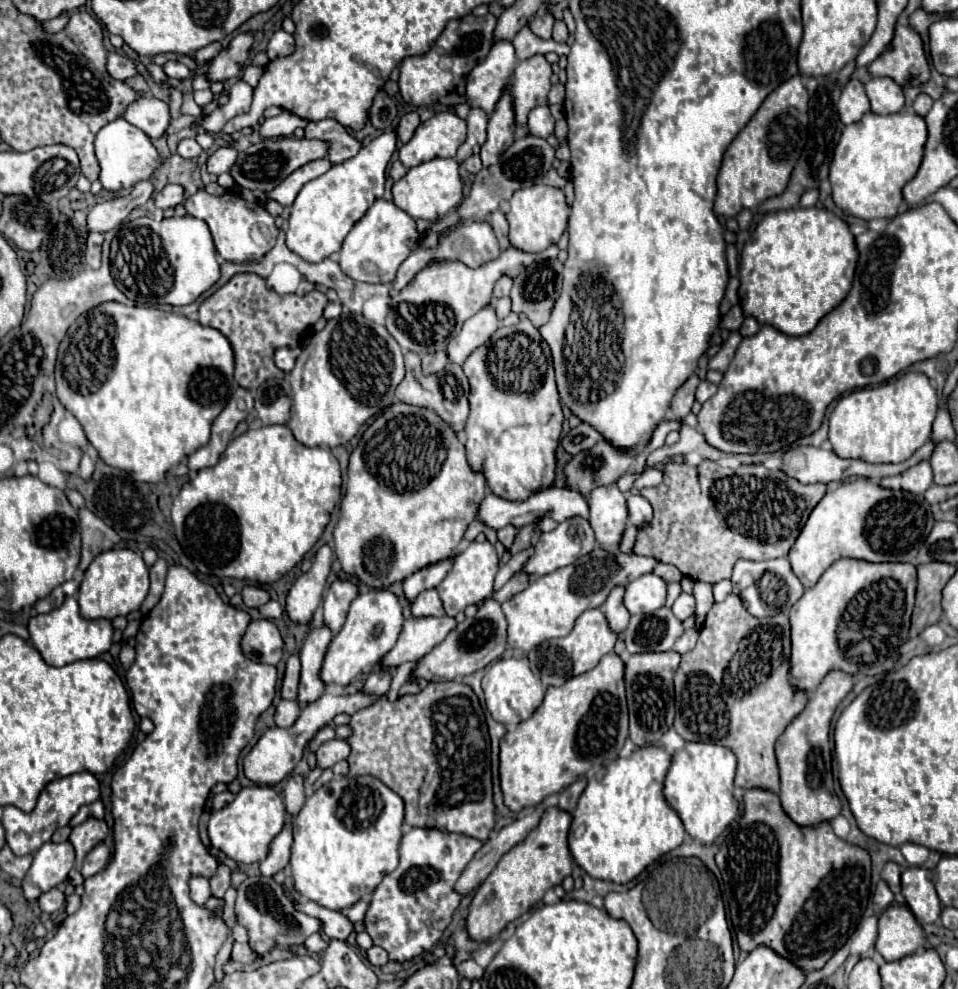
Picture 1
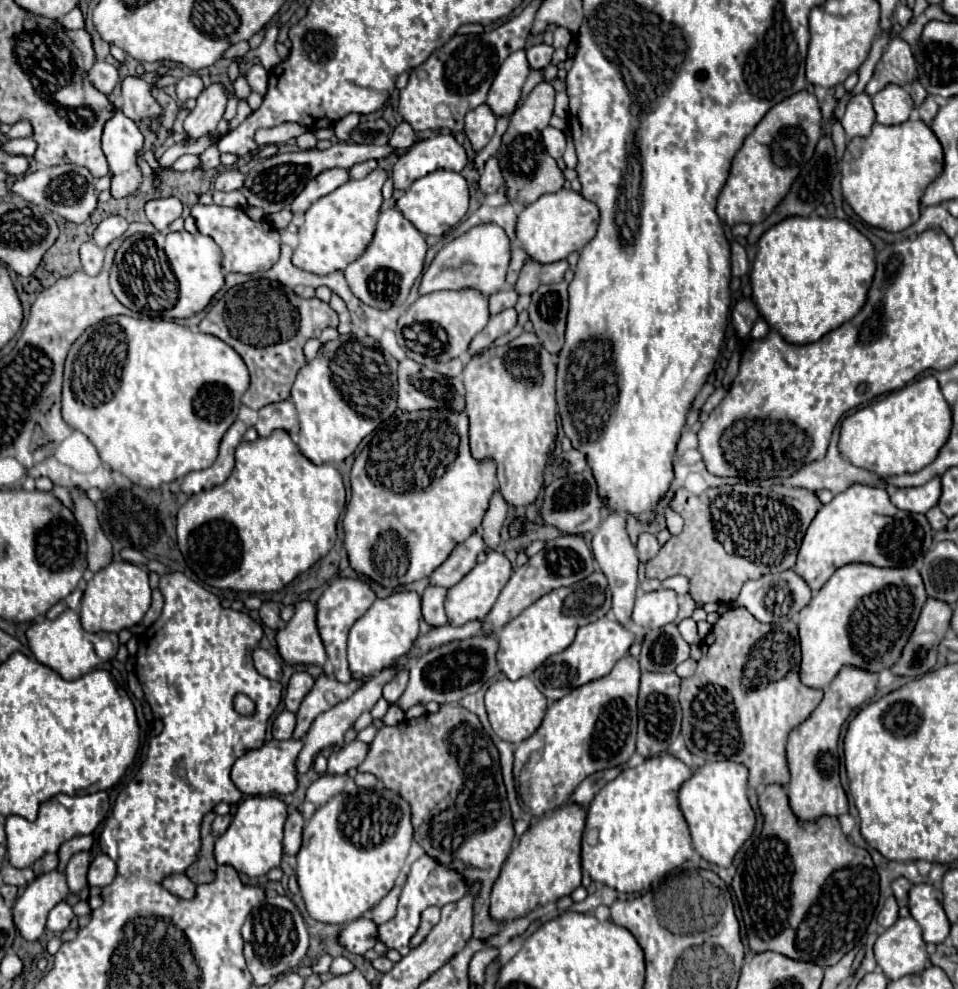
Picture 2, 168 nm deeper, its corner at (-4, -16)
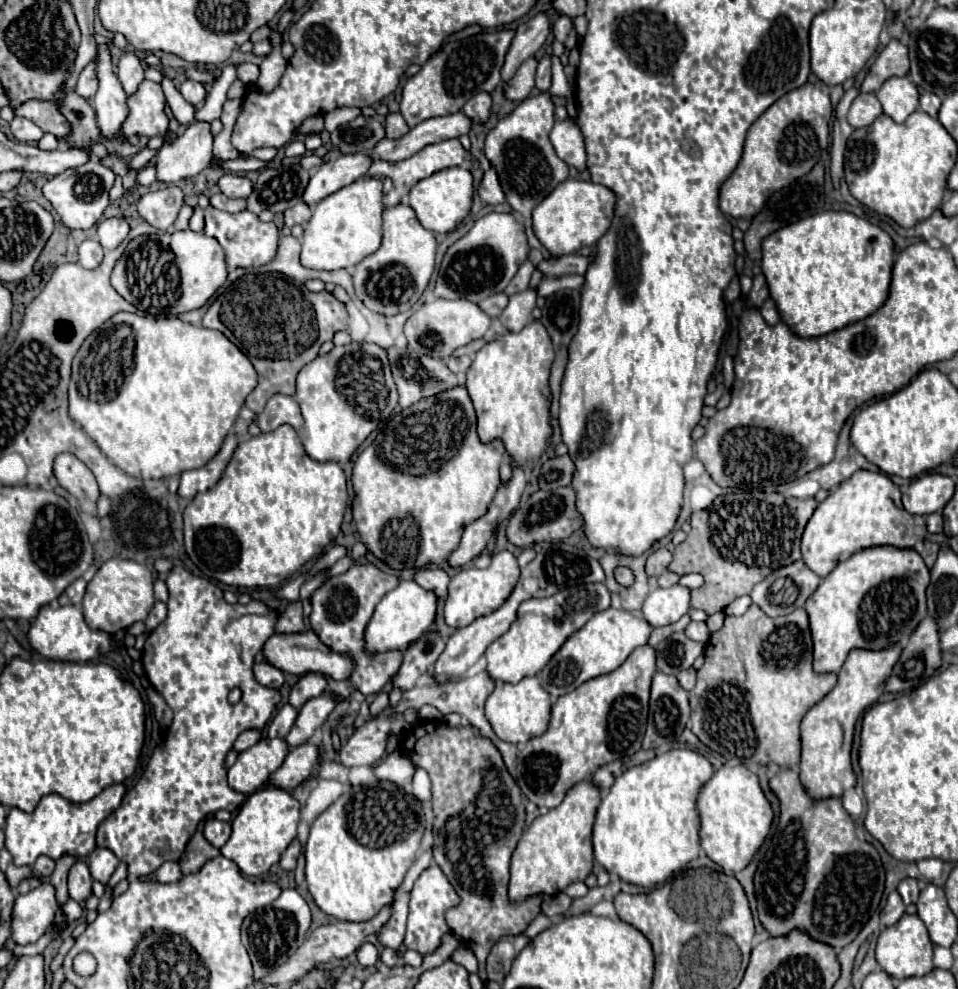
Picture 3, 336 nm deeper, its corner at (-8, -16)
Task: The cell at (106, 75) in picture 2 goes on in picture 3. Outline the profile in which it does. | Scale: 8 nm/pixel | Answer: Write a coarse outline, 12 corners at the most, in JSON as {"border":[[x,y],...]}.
{"border":[[94,60],[80,72],[76,92],[94,98],[98,76]]}

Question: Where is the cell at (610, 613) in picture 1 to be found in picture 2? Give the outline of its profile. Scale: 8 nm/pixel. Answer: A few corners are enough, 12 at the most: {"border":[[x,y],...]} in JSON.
{"border":[[604,516],[592,552],[612,590],[612,612],[628,624],[638,552],[624,516]]}

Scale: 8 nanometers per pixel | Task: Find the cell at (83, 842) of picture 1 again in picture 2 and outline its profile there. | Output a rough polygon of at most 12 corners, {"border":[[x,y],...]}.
{"border":[[80,852],[66,866],[70,894],[88,886],[90,852]]}

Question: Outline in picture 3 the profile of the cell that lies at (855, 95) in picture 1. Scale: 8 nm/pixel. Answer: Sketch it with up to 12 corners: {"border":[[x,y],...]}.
{"border":[[858,94],[848,112],[852,128],[866,128],[882,114],[876,94]]}

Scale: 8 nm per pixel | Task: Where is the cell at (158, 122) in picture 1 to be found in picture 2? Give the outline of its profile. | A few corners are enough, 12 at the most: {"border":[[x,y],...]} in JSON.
{"border":[[142,76],[122,78],[122,110],[134,122],[162,118]]}

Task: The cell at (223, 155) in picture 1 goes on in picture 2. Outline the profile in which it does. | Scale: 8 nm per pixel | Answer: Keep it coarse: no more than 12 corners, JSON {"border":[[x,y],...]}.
{"border":[[240,170],[220,172],[216,190],[240,190],[244,174]]}

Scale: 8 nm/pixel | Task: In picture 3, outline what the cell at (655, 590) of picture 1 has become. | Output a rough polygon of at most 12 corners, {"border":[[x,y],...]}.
{"border":[[674,584],[644,600],[650,626],[666,626],[690,610],[690,590]]}

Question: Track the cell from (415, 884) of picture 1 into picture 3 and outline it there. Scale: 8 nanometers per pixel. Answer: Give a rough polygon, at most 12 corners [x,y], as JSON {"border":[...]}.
{"border":[[430,864],[410,892],[406,948],[432,952],[448,932],[444,912],[460,904]]}

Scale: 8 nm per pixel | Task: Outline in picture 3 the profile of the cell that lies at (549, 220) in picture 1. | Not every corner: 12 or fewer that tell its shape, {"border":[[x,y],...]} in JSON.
{"border":[[564,180],[532,212],[552,256],[594,246],[614,216],[606,186]]}

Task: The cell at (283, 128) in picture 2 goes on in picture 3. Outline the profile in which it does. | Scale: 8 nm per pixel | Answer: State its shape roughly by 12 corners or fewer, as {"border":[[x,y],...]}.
{"border":[[324,118],[304,120],[294,134],[308,136],[324,130]]}

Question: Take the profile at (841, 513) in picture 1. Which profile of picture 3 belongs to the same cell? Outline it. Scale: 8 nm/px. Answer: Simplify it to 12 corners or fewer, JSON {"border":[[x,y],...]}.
{"border":[[858,470],[818,504],[802,560],[826,578],[874,546],[914,550],[924,516]]}

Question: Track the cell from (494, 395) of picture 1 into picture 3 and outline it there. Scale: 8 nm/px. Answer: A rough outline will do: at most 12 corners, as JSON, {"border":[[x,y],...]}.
{"border":[[532,320],[468,368],[478,438],[512,468],[552,442],[552,340]]}

